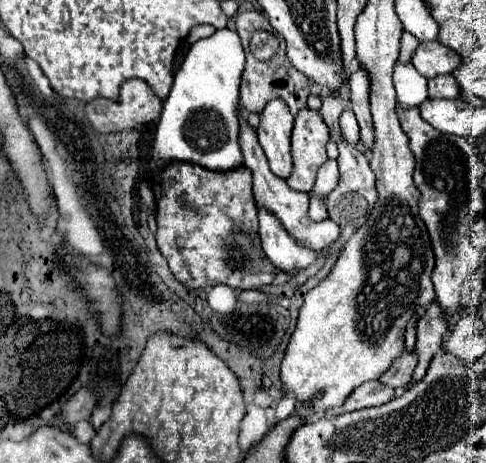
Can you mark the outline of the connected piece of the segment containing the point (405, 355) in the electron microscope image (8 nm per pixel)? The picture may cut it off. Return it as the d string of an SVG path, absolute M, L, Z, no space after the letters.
M403 351L395 361L393 365L389 367L389 371L383 373L383 377L379 379L383 385L387 387L393 387L393 389L399 389L399 387L407 387L411 383L411 373L415 369L417 361L415 361L415 351Z

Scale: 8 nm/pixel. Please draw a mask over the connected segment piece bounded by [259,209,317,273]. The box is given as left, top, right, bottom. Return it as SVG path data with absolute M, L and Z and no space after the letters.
M259 209L259 237L265 257L283 273L305 269L317 259L317 253L295 243L279 219L265 209Z

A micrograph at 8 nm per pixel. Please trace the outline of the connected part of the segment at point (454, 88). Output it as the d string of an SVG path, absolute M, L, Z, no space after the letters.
M439 75L429 79L429 97L431 99L457 99L461 97L459 83L453 75Z

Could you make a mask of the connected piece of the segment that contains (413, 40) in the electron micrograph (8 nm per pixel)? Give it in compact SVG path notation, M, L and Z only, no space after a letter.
M403 33L403 37L401 37L401 53L399 53L399 61L411 61L411 55L415 53L415 49L417 49L417 45L419 45L419 39L415 37L415 35L411 35L411 33Z

